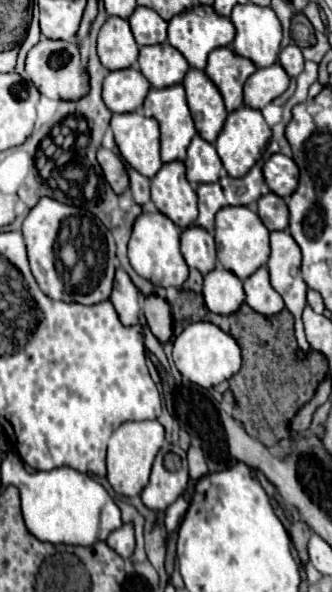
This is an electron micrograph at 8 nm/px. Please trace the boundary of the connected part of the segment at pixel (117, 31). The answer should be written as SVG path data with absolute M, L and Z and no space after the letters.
M110 16L98 34L98 56L108 70L122 70L136 64L138 44L126 20Z

